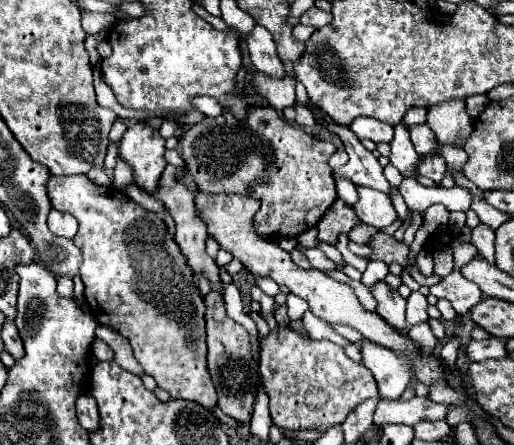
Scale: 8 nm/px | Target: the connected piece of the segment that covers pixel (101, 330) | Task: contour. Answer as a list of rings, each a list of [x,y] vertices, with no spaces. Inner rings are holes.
[[[98,326],[96,328],[96,338],[104,340],[112,350],[114,350],[114,362],[124,366],[128,372],[134,372],[138,376],[144,375],[142,366],[134,360],[132,348],[128,344],[128,340],[124,340],[124,336],[120,336],[116,330],[108,328],[108,326]]]

